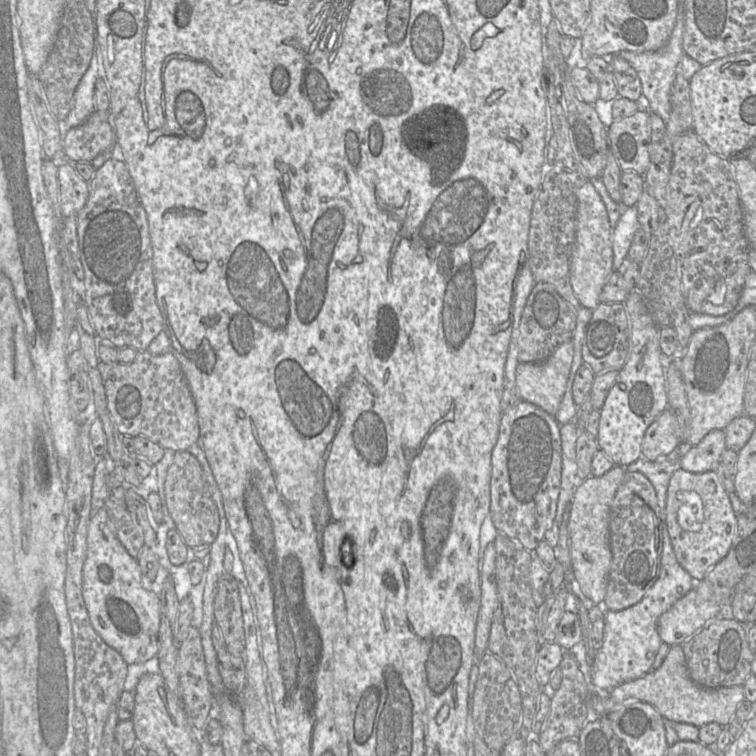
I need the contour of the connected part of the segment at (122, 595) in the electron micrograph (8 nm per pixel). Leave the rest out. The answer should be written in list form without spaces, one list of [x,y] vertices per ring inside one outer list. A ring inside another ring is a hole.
[[[106,508],[94,514],[88,525],[87,553],[82,571],[82,595],[96,633],[130,665],[145,663],[159,652],[160,595],[143,587],[137,560],[117,539]]]

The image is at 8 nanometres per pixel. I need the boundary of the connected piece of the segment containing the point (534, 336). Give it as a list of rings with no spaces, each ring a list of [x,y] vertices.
[[[538,282],[531,291],[519,326],[517,359],[519,363],[540,363],[549,358],[564,343],[572,341],[577,311],[549,283]]]

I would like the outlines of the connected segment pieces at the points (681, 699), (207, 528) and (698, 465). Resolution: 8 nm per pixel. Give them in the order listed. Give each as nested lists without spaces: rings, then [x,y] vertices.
[[[682,645],[671,646],[670,651],[667,654],[662,665],[656,670],[651,669],[651,671],[648,672],[643,677],[638,678],[633,681],[630,681],[630,682],[627,682],[627,683],[624,683],[624,684],[612,689],[611,691],[598,691],[595,688],[593,688],[593,690],[598,693],[599,697],[594,697],[594,695],[592,694],[592,697],[590,699],[590,718],[599,718],[600,716],[607,716],[608,714],[610,714],[612,712],[616,712],[616,711],[622,709],[623,707],[625,707],[631,703],[634,703],[634,702],[645,702],[645,703],[648,703],[650,705],[654,706],[659,711],[659,713],[663,716],[663,718],[666,718],[672,722],[691,724],[691,725],[696,726],[697,728],[701,728],[709,723],[717,723],[717,724],[721,725],[722,727],[727,727],[729,725],[730,721],[732,720],[739,704],[745,700],[743,686],[721,687],[721,688],[717,688],[717,689],[708,689],[708,688],[703,688],[703,687],[695,684],[689,676],[689,671],[688,671],[688,667],[687,667],[687,663],[686,663]]]
[[[188,451],[175,452],[167,470],[165,496],[168,510],[176,525],[175,529],[186,546],[193,548],[201,545],[211,545],[219,530],[219,512],[212,499],[199,461]]]
[[[711,430],[697,445],[685,447],[678,465],[692,473],[715,471],[725,449],[724,430]]]

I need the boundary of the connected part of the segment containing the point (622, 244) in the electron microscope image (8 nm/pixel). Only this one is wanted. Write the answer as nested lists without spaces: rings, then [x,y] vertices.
[[[636,206],[627,207],[613,229],[613,270],[616,271],[628,257],[628,251],[636,231],[640,228]]]

